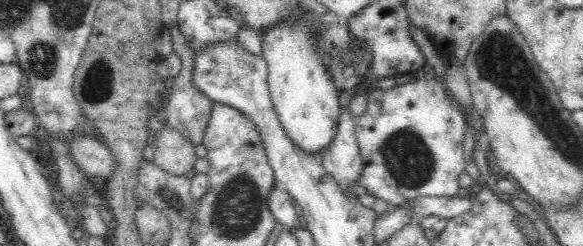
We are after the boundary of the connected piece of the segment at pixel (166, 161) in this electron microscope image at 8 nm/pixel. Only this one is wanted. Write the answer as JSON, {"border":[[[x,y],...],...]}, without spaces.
{"border":[[[166,125],[159,135],[151,137],[154,150],[153,164],[172,175],[190,176],[198,159],[195,145],[182,134]]]}

